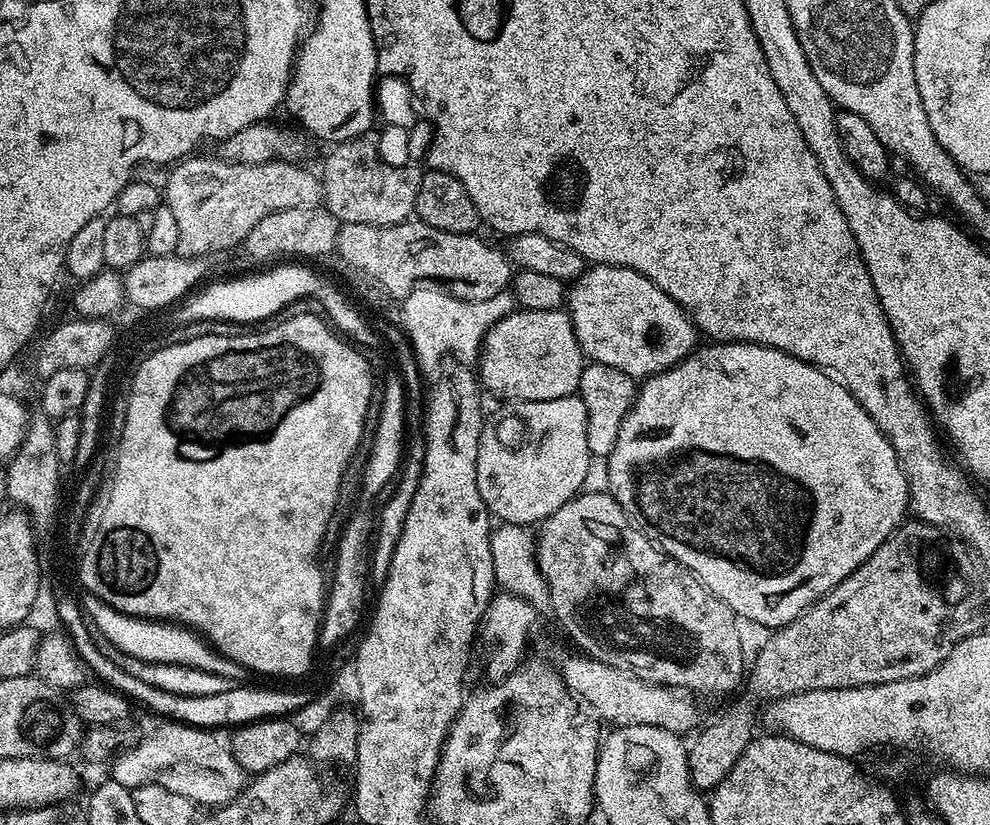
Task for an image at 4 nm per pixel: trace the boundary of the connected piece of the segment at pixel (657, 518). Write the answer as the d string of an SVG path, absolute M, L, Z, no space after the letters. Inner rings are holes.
M708 342L708 345L697 347L690 356L684 357L675 368L667 368L666 371L658 373L657 376L649 376L639 385L636 401L632 404L632 411L626 414L622 426L618 430L618 442L614 450L607 457L609 466L609 489L610 494L622 505L624 511L634 521L640 531L646 533L655 543L659 544L668 555L683 568L689 568L703 583L709 592L713 592L728 609L735 612L741 621L753 620L756 624L761 624L767 630L781 628L784 624L794 622L796 618L808 611L817 600L822 599L833 588L837 588L843 580L847 580L850 574L862 567L869 560L874 552L878 550L892 535L905 523L910 512L910 497L908 495L908 476L904 472L904 465L896 456L894 446L882 434L882 430L876 424L870 414L852 396L852 390L844 387L835 375L829 374L823 368L802 362L798 358L786 354L777 348L768 348L764 344L745 344L743 342Z

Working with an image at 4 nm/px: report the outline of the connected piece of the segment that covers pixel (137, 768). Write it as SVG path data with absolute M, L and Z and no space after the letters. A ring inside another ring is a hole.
M164 722L157 730L156 736L144 736L136 741L132 747L121 751L111 761L112 774L110 780L122 786L135 790L143 784L160 784L166 790L174 790L174 794L182 794L190 798L197 806L212 804L223 806L232 803L246 787L246 773L240 763L234 758L231 743L220 737L221 733L209 730L207 727L192 727L188 723Z

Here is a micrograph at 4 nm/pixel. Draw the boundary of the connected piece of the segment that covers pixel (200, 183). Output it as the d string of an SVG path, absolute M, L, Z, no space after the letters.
M193 154L177 163L175 167L171 169L172 172L168 176L168 181L162 184L162 200L166 207L170 210L170 213L174 214L174 219L178 224L178 252L179 255L185 258L208 258L211 257L211 252L224 252L227 248L232 248L235 244L238 246L243 245L250 234L250 230L253 230L254 226L263 220L266 215L274 214L275 211L289 210L295 207L314 207L321 203L324 195L324 186L319 175L316 176L312 172L307 172L299 163L288 163L284 160L270 160L264 164L254 165L242 165L235 164L233 161L228 161L223 158L215 158L211 160L208 156L200 156L201 154Z

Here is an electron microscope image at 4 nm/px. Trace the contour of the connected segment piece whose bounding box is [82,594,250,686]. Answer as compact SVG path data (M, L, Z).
M91 594L83 597L82 607L94 618L102 633L106 634L107 638L110 638L110 641L114 642L124 654L130 654L131 657L141 659L142 662L192 667L203 673L226 678L236 686L243 685L247 681L244 679L249 679L248 669L234 662L234 658L226 658L221 652L217 652L203 636L193 632L191 628L171 622L142 620L138 616L118 611L114 606L102 602L102 598Z

